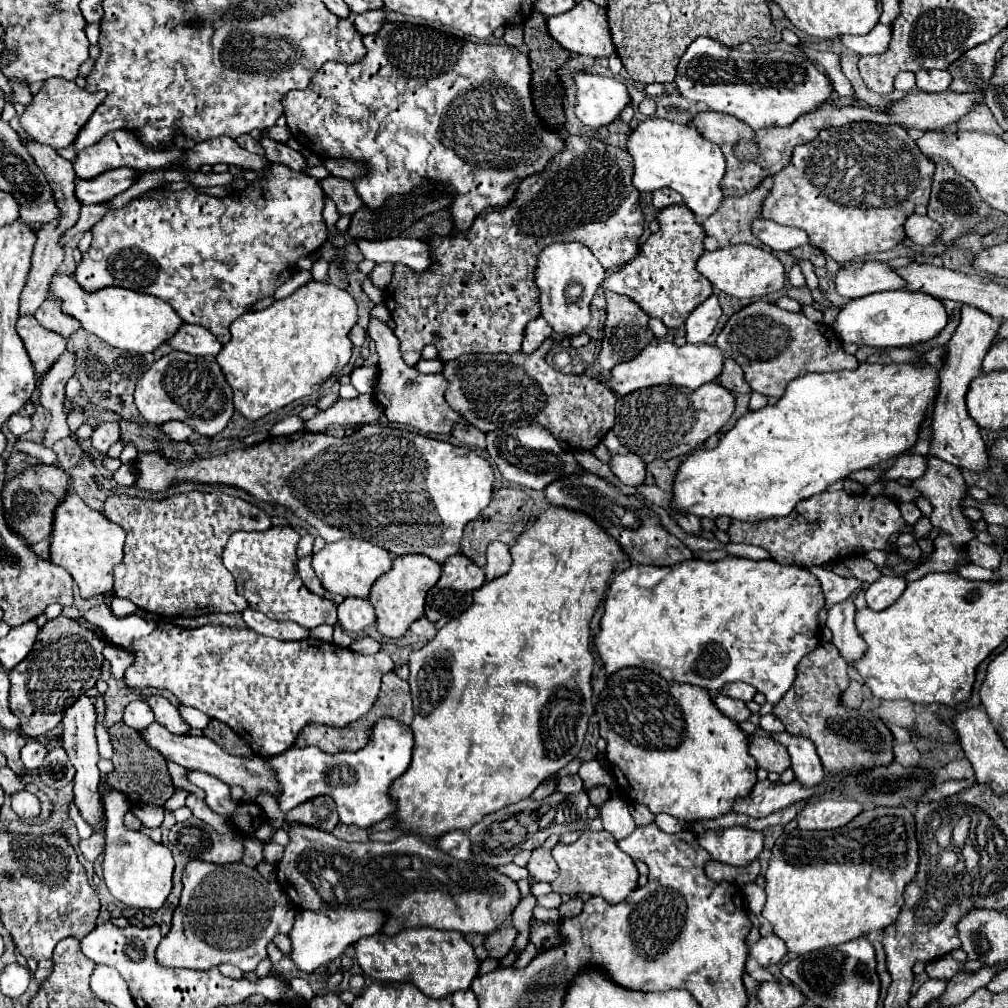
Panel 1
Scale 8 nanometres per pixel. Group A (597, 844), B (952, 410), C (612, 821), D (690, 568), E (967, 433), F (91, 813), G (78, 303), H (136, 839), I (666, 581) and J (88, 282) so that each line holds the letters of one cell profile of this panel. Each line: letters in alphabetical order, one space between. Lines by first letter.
A
B E
C
D I
F
G
H
J

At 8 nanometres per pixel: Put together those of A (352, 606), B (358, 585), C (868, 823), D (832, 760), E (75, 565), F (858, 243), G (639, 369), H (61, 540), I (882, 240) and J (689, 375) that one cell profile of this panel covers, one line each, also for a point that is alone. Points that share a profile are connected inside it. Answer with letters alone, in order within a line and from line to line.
A
B
C
D
E H
F I
G J

